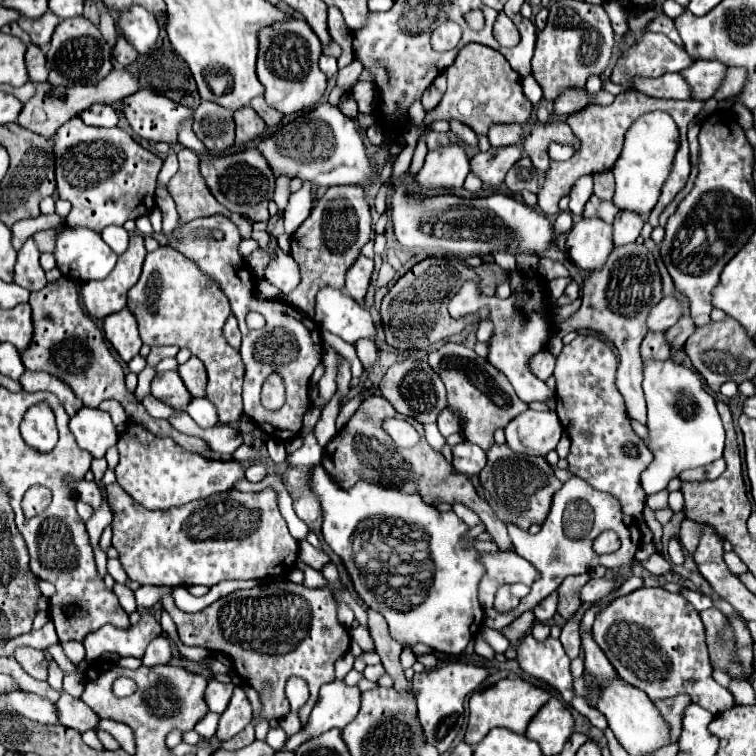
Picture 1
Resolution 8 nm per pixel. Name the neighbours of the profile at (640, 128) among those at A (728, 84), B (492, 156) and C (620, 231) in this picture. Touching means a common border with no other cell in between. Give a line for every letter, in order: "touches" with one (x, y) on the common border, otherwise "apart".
A: apart
B: apart
C: touches (634, 213)

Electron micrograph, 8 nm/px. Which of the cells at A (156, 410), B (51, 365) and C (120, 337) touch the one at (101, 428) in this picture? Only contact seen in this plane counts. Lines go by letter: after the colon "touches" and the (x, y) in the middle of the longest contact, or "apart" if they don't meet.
A: apart
B: touches (90, 406)
C: apart

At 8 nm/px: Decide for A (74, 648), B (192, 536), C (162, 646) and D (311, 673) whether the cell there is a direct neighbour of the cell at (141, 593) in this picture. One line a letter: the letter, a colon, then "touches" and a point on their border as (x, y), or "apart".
A: apart
B: touches (157, 585)
C: apart
D: touches (163, 597)

